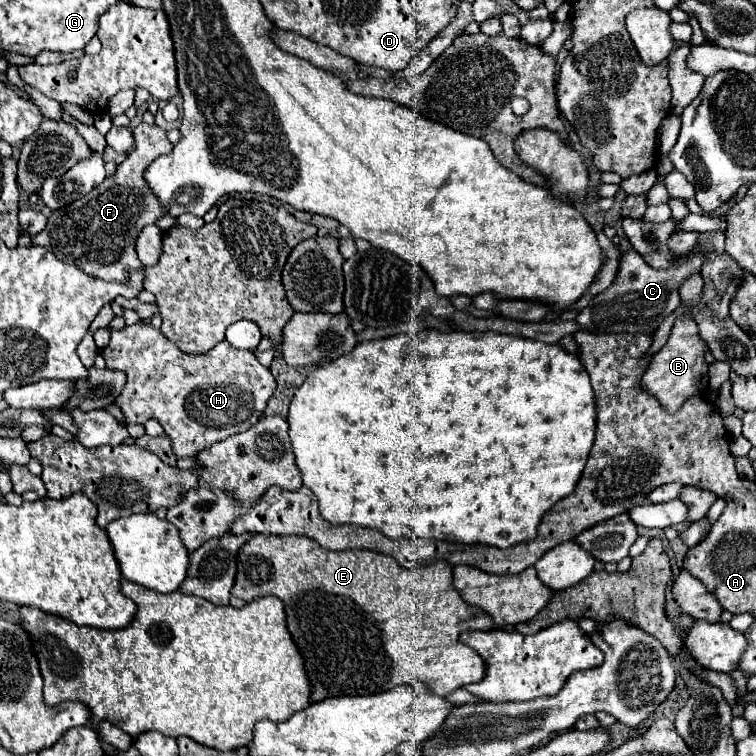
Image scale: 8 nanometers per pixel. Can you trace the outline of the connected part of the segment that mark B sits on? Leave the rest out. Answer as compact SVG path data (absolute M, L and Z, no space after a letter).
M688 314L680 316L672 326L664 348L652 356L640 382L642 390L658 398L666 412L676 412L690 396L704 394L708 390L708 364L704 362L704 350L706 346L698 336L696 322Z

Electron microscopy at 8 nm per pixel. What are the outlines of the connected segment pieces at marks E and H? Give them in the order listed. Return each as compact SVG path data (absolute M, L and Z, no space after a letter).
M258 534L254 536L250 542L246 542L240 552L238 552L238 572L234 578L234 590L230 592L236 598L242 598L246 602L252 602L260 596L276 596L284 602L284 610L286 610L286 624L288 630L292 634L294 644L298 646L298 652L302 652L304 664L306 664L306 674L310 676L310 700L312 702L320 702L326 696L340 696L340 694L378 694L384 690L390 690L394 686L400 684L416 684L416 682L426 682L426 686L430 686L430 692L434 692L436 696L448 696L454 690L472 684L472 682L480 682L484 678L484 660L476 654L476 652L468 652L468 646L464 646L462 642L458 642L458 636L466 630L492 630L492 618L486 616L478 606L470 606L466 604L458 590L452 586L452 566L446 562L434 562L422 568L414 568L414 570L404 570L398 566L398 562L386 554L380 552L370 552L370 550L342 550L342 552L332 552L322 548L318 542L314 542L312 538L306 536L266 536L266 534Z
M134 324L134 326L128 326L128 328L124 328L124 330L114 330L114 332L112 332L112 338L110 338L110 344L108 344L104 350L100 350L100 352L102 352L102 356L104 356L108 368L112 368L112 370L122 370L122 372L126 372L126 376L128 376L128 382L126 382L126 386L124 386L124 392L122 392L122 394L118 396L118 400L116 400L116 404L122 408L122 412L124 412L124 416L126 416L126 422L128 422L128 424L142 424L142 422L146 422L146 420L150 420L150 418L156 418L156 420L164 426L164 432L172 438L172 448L174 448L174 454L176 454L178 458L196 456L198 452L202 452L202 450L208 448L208 446L212 446L214 442L220 442L220 440L224 440L224 438L228 438L228 436L240 434L240 432L248 430L250 426L254 426L254 424L258 422L260 414L264 412L266 402L270 400L270 396L272 396L274 390L276 390L276 380L274 380L272 372L270 372L268 368L264 368L264 366L256 360L256 356L254 356L250 350L238 350L238 348L234 348L232 344L228 344L226 340L220 342L220 344L216 344L214 350L210 350L210 352L206 352L206 354L196 354L196 356L194 356L194 354L182 352L176 344L172 344L170 340L166 340L166 338L162 336L162 332L156 330L156 328L152 328L150 324Z

